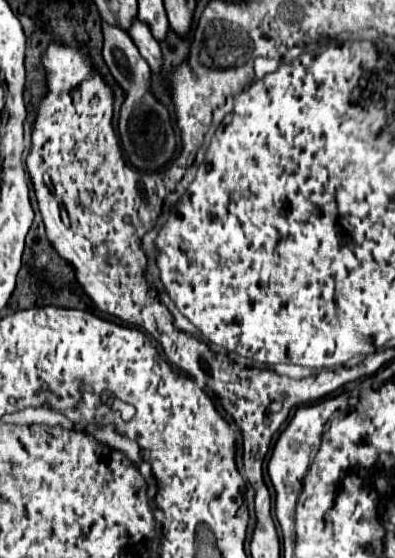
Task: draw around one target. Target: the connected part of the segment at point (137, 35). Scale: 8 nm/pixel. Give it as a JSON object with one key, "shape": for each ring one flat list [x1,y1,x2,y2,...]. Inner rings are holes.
{"shape":[[134,19,130,29,128,29,128,35,132,37,134,45,138,47,140,55,148,61,148,65,152,67,152,71,160,71,160,65,162,65,162,53,160,53,160,45,158,41,152,37,150,29,146,23,142,23,140,19]]}

